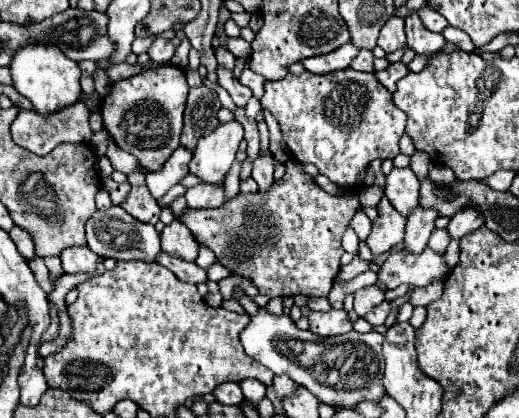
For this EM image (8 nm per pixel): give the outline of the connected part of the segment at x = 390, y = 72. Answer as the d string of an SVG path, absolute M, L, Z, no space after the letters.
M391 63L385 71L377 71L375 73L375 77L377 77L377 81L387 89L387 91L395 91L395 83L401 79L401 77L405 77L409 71L407 71L407 65L403 65L403 63Z

